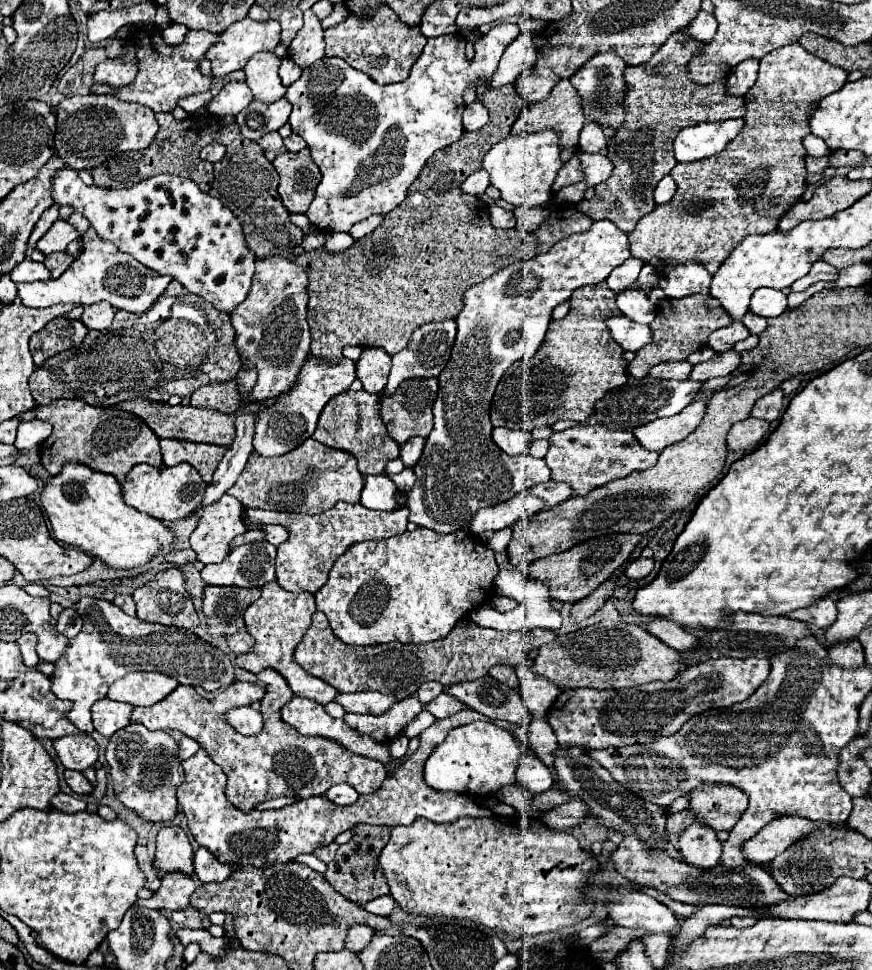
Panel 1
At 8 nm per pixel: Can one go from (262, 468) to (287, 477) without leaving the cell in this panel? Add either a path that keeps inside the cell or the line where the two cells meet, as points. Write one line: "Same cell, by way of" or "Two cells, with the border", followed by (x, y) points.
Same cell, by way of (278, 466)

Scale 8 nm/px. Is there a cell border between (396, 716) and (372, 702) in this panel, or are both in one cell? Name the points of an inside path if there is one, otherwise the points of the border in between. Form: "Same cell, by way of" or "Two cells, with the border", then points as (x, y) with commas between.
Two cells, with the border (346, 713), (382, 715), (383, 713), (389, 711), (389, 709), (391, 709), (393, 705), (396, 705), (398, 703), (398, 700)

